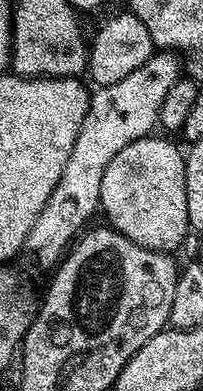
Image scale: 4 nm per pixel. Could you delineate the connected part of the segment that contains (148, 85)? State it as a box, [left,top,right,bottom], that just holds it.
[25,50,179,269]

